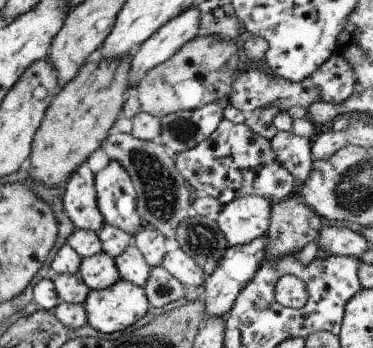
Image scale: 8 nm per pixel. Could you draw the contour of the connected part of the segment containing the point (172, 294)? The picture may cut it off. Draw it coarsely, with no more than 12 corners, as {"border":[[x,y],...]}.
{"border":[[161,266],[150,268],[143,291],[151,307],[186,294]]}

